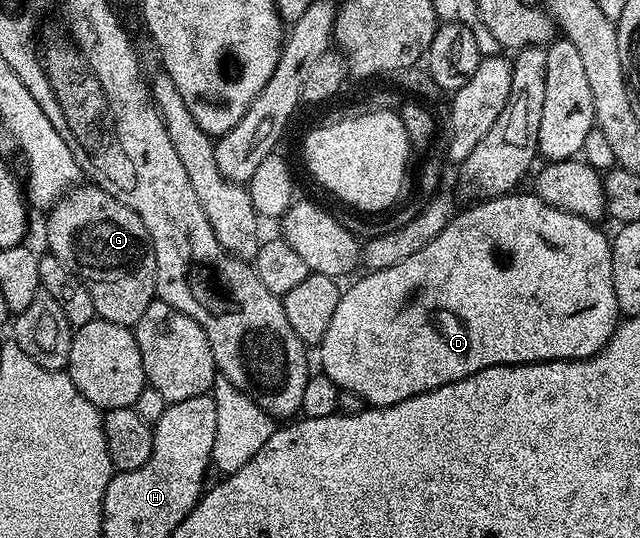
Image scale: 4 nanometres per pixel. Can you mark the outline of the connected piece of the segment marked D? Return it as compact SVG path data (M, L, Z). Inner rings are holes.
M513 191L503 197L489 197L481 200L480 205L472 205L468 210L457 212L448 226L422 251L410 255L402 263L385 269L373 269L365 272L365 277L357 276L352 286L345 288L340 294L338 308L330 318L330 327L326 327L326 335L320 340L319 368L341 389L349 389L364 397L369 406L397 405L414 395L422 395L442 387L446 383L454 383L458 379L466 379L470 375L482 372L486 367L495 365L529 365L535 361L580 361L583 357L592 357L604 348L604 344L616 330L618 318L621 316L618 299L614 295L614 275L612 274L612 246L609 234L604 234L599 224L582 219L573 213L550 207L535 192L520 193Z

